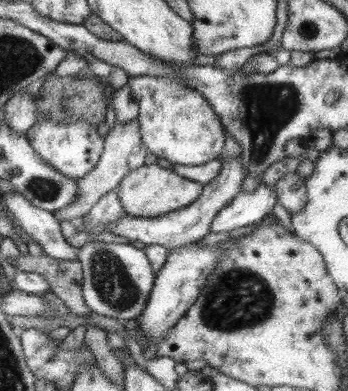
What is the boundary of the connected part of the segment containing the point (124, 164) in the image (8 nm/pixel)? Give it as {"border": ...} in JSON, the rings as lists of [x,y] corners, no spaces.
{"border":[[[115,122],[115,127],[107,133],[104,141],[104,150],[100,155],[98,165],[96,165],[87,175],[84,175],[81,179],[76,180],[78,187],[77,199],[65,207],[65,209],[59,209],[55,211],[55,219],[61,223],[66,219],[72,222],[76,222],[89,214],[89,210],[93,208],[93,205],[97,204],[101,197],[107,195],[107,192],[117,189],[121,183],[123,177],[125,177],[130,171],[140,168],[145,164],[145,155],[148,154],[146,146],[141,141],[141,127],[139,123],[118,123]]]}

